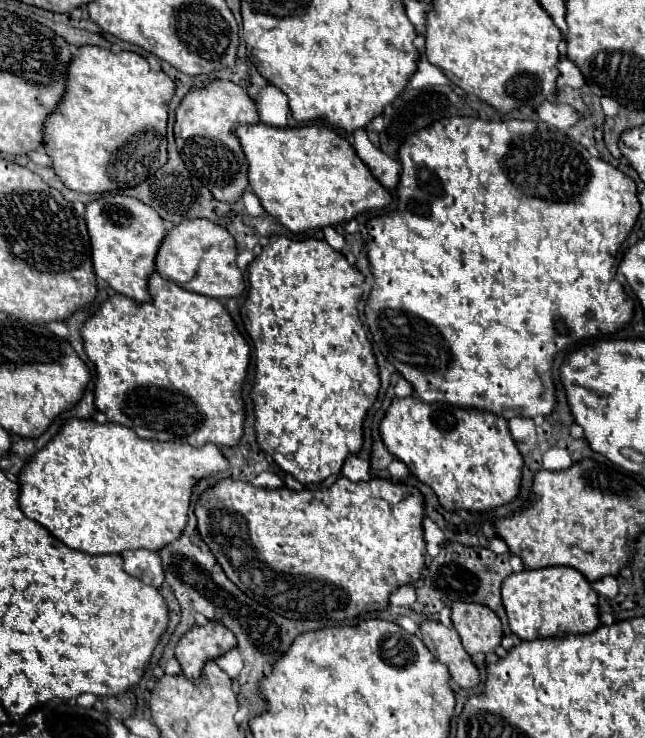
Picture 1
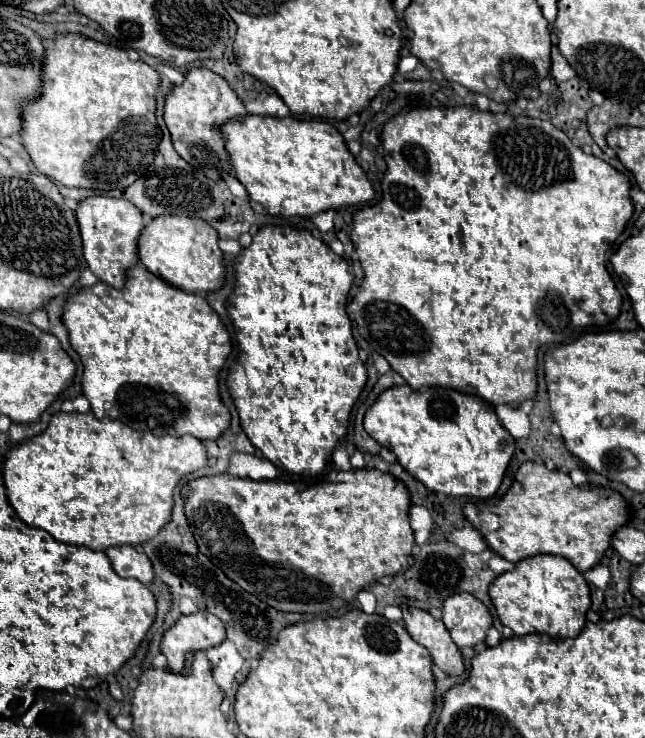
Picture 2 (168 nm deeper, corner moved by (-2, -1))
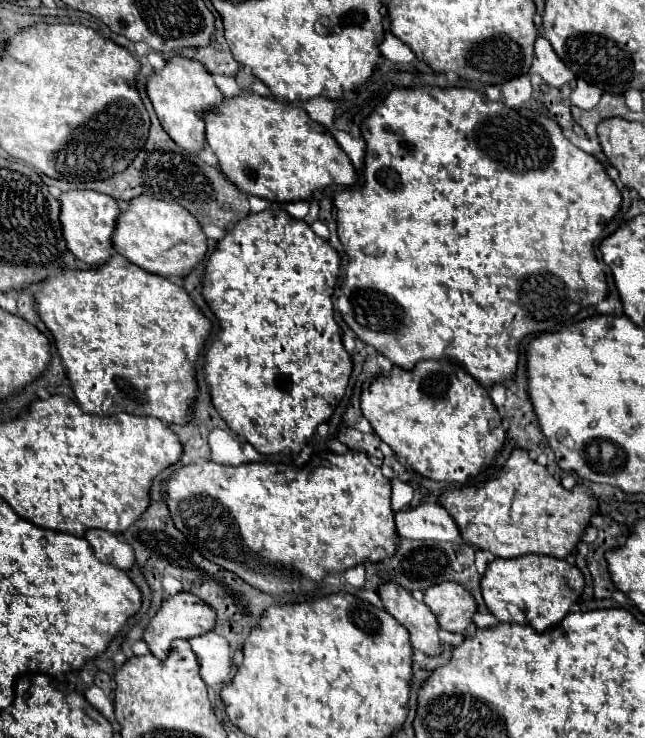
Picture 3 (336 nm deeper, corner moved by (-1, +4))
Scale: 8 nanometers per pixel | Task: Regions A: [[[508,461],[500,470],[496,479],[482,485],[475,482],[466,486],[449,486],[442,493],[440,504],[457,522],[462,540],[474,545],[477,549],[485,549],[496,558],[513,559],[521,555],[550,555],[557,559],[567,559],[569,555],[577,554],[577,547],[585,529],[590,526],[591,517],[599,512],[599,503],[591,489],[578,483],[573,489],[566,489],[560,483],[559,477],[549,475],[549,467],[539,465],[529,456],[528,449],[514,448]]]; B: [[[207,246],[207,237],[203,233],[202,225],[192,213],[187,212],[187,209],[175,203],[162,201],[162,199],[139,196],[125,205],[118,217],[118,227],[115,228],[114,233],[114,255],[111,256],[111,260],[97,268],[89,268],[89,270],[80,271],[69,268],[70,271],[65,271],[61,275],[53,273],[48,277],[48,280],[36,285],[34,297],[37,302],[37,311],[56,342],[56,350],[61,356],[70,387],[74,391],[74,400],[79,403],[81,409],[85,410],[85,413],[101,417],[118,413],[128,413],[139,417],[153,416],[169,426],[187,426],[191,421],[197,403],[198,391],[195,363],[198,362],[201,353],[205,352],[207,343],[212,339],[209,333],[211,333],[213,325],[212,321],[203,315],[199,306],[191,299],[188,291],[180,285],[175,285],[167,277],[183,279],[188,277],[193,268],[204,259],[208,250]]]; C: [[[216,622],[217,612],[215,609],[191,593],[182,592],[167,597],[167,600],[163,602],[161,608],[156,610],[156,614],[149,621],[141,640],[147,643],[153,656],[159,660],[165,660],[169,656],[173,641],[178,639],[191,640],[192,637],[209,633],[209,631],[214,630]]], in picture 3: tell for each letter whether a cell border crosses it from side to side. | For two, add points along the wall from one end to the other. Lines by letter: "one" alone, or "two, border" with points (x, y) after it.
A: one
B: two, border (114, 252), (122, 254), (143, 269), (154, 274), (160, 274), (166, 278)
C: one

